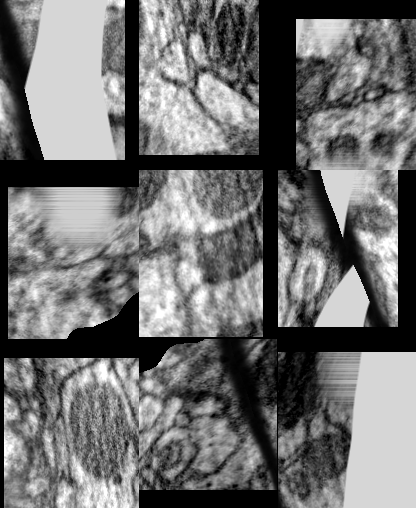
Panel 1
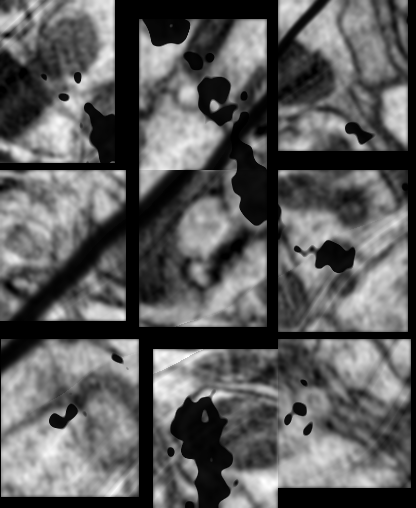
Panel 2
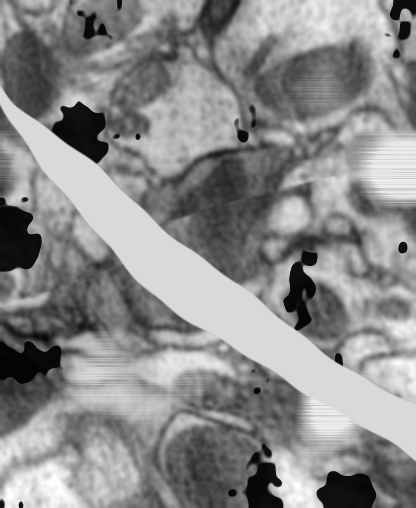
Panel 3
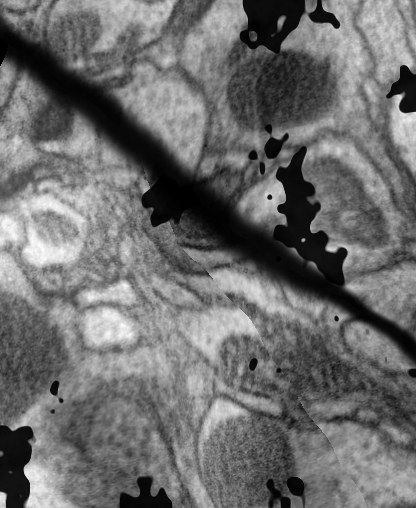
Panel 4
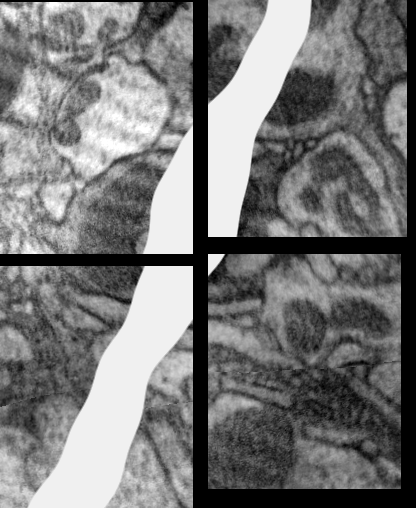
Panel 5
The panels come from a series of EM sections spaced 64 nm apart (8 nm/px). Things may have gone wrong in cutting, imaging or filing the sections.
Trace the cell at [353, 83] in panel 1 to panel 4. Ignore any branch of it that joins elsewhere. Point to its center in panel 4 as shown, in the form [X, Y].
[238, 161]

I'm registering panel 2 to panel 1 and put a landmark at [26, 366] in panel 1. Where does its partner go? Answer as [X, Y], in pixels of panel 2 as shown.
[123, 423]

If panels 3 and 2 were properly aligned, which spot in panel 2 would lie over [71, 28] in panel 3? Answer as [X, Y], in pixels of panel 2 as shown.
[43, 50]

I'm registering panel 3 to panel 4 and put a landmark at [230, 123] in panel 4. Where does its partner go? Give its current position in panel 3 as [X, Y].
[265, 113]

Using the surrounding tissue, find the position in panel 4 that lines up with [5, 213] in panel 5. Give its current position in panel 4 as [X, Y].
[103, 203]

